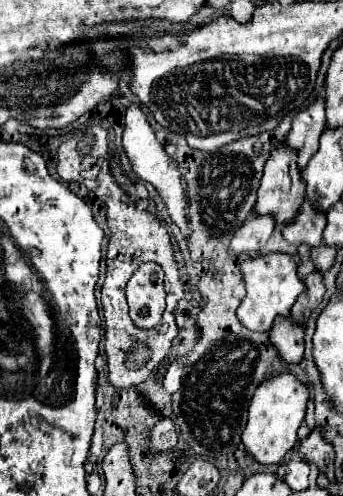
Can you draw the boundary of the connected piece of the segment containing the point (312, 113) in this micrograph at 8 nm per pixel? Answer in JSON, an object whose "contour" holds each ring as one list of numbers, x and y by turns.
{"contour":[[316,99,312,105,302,109,292,121,292,129,286,137,286,145,298,153,298,169,302,171,310,157,318,149,318,139,324,131,324,99]]}

